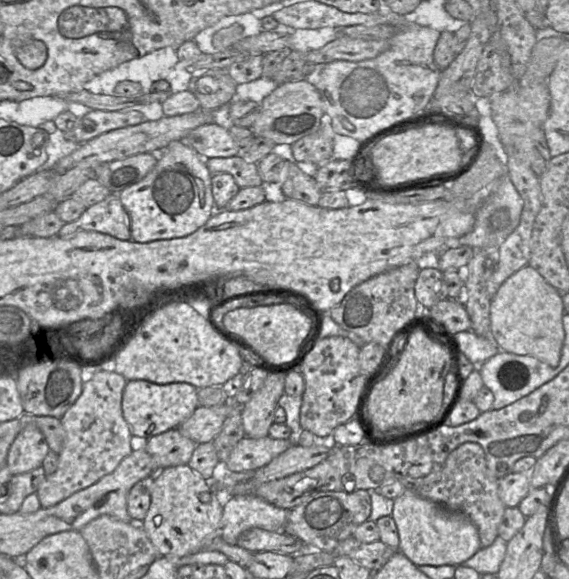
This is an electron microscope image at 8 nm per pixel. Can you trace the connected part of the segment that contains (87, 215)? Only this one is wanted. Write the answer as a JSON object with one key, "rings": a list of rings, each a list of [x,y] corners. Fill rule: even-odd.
{"rings":[[[118,194],[88,207],[75,221],[65,223],[58,236],[71,237],[80,231],[96,231],[119,240],[131,240],[130,217]]]}

